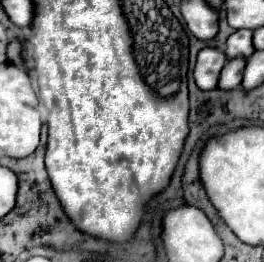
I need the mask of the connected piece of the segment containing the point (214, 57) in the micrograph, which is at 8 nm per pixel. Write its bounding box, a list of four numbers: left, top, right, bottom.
[194,48,226,90]

